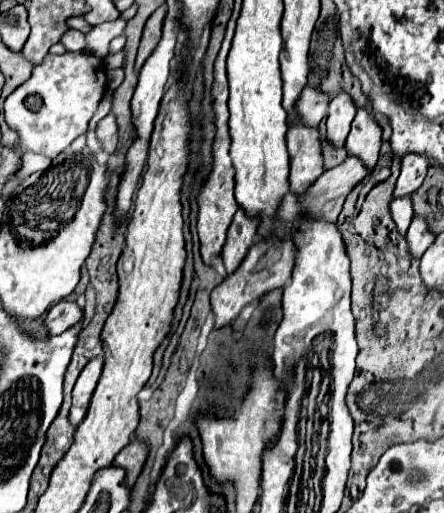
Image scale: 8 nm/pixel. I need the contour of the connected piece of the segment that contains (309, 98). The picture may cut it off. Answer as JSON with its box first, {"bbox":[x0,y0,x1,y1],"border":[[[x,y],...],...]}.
{"bbox":[299,86,329,126],"border":[[[305,86],[303,98],[299,98],[299,114],[303,114],[303,120],[309,126],[317,126],[323,120],[323,116],[327,114],[327,106],[329,106],[329,96],[325,92]]]}

